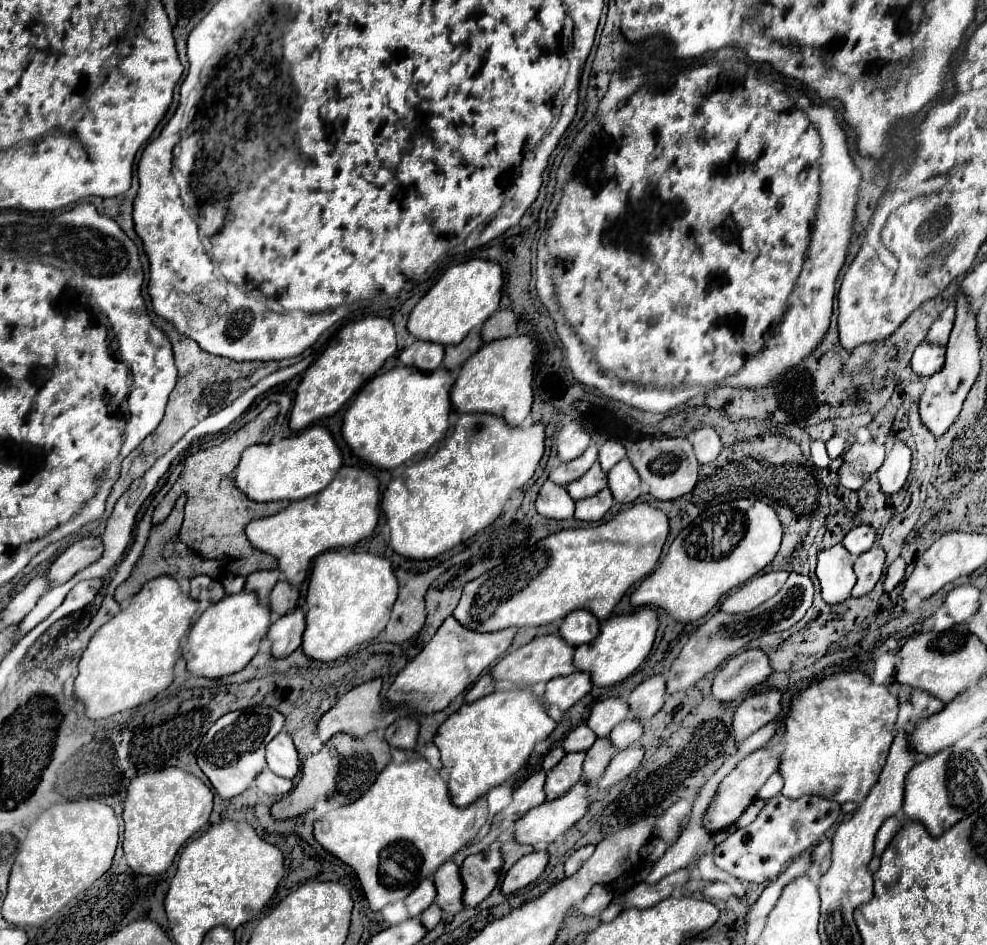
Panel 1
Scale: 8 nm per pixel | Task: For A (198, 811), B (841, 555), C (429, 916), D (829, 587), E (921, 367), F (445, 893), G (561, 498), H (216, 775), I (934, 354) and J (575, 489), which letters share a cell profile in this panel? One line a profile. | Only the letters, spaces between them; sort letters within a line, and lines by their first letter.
A
B D
C
E I
F
G
H
J

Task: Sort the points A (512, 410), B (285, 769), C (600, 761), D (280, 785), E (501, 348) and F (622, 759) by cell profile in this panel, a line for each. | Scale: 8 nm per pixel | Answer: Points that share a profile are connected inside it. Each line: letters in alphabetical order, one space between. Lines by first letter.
A E
B
C
D
F

